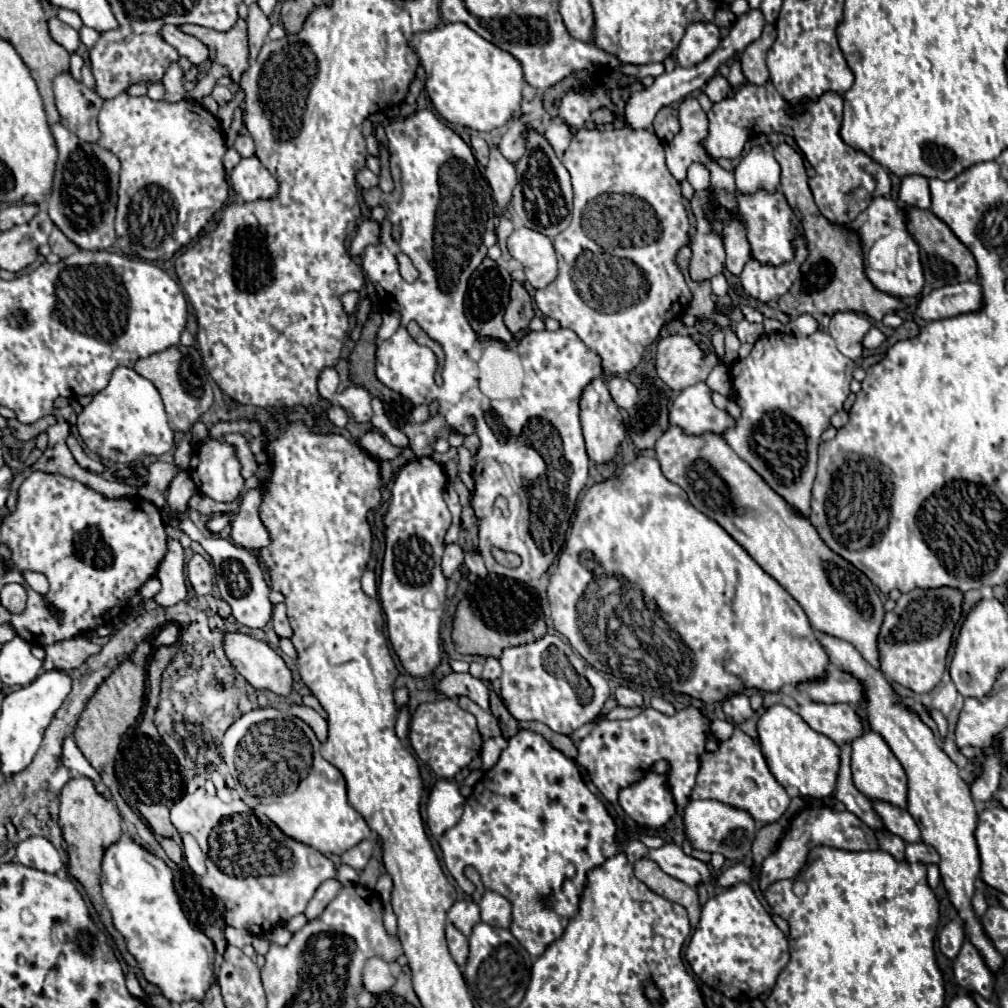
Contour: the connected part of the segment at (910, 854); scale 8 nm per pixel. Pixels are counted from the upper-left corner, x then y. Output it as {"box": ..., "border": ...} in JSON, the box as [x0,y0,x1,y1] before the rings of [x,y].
{"box":[906,841,940,863],"border":[[[924,841],[918,843],[908,843],[906,845],[906,861],[920,861],[920,863],[938,863],[940,857],[936,853],[936,849]]]}

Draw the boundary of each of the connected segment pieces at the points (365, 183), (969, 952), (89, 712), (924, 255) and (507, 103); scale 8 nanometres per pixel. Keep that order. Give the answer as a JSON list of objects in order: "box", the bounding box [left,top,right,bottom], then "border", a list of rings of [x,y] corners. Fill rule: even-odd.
[{"box":[356,167,378,189],"border":[[[362,167],[362,169],[356,173],[356,181],[358,181],[358,185],[364,187],[364,189],[378,185],[378,177],[376,177],[368,167]]]},{"box":[954,939,992,999],"border":[[[966,939],[956,961],[954,961],[956,983],[968,993],[980,993],[986,999],[992,999],[992,971],[988,969],[982,953]]]},{"box":[74,641,152,793],"border":[[[142,641],[134,653],[124,659],[110,677],[104,679],[104,683],[96,689],[96,693],[86,703],[86,709],[82,711],[76,729],[74,729],[74,741],[80,747],[82,755],[90,761],[90,765],[100,773],[104,785],[110,793],[118,791],[118,781],[114,775],[114,755],[118,753],[120,735],[134,723],[136,715],[142,709],[144,699],[144,673],[146,673],[146,661],[148,655],[152,655],[152,645],[148,641]],[[124,729],[124,731],[120,731]]]},{"box":[908,207,978,295],"border":[[[908,207],[908,229],[920,247],[920,259],[922,259],[924,277],[926,277],[922,295],[928,295],[930,291],[940,289],[944,285],[978,281],[978,265],[976,265],[974,255],[968,251],[968,247],[952,233],[952,229],[942,219],[932,215],[932,211]]]},{"box":[410,23,522,131],"border":[[[446,23],[438,29],[416,33],[410,47],[426,71],[426,93],[434,109],[448,121],[476,131],[504,127],[516,109],[520,109],[522,67],[506,51],[482,39],[464,23]]]}]

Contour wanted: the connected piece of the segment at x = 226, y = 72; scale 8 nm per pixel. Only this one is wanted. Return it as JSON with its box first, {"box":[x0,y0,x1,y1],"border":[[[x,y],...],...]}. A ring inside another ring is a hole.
{"box":[180,19,248,103],"border":[[[238,19],[236,25],[230,31],[224,31],[224,33],[214,31],[214,29],[206,29],[206,27],[200,27],[200,25],[182,25],[180,29],[188,35],[198,37],[204,45],[208,45],[210,63],[212,63],[212,69],[210,69],[207,76],[197,82],[194,89],[187,93],[186,99],[201,103],[201,99],[210,95],[214,85],[224,76],[230,77],[234,83],[240,83],[242,73],[248,69],[248,37],[246,37],[246,21],[244,19]]]}

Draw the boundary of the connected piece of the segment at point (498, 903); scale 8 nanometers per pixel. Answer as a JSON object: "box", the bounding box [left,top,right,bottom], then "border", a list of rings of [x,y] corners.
{"box":[478,889,512,929],"border":[[[488,889],[482,895],[478,907],[480,907],[482,921],[488,921],[488,925],[496,925],[496,927],[504,927],[504,929],[510,927],[510,915],[512,915],[510,901],[506,897],[502,897],[500,893]]]}

